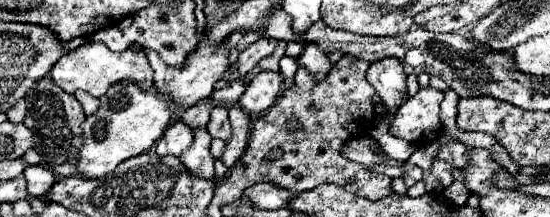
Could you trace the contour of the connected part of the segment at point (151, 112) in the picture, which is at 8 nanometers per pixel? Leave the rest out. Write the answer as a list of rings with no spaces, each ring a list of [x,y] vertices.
[[[120,80],[100,96],[96,114],[84,120],[84,148],[80,150],[80,172],[86,178],[110,174],[120,162],[148,152],[172,124],[172,100],[156,92],[144,92],[136,82]]]

